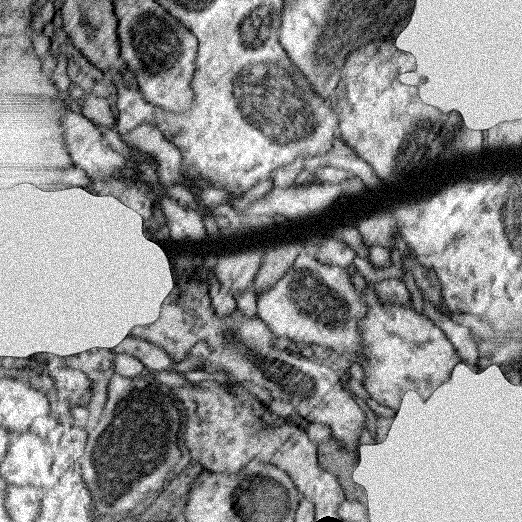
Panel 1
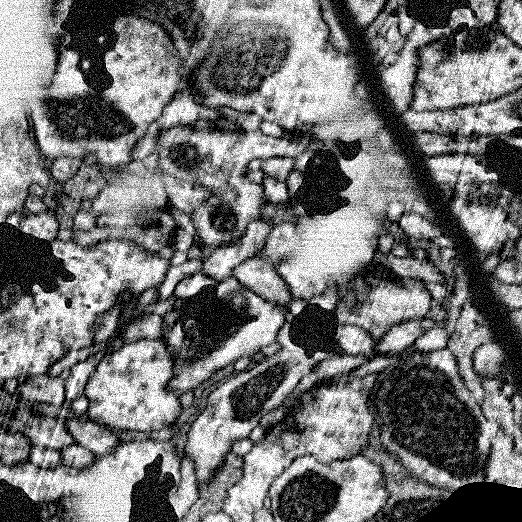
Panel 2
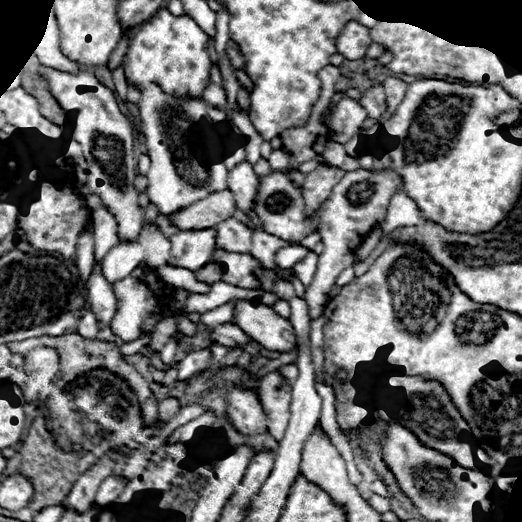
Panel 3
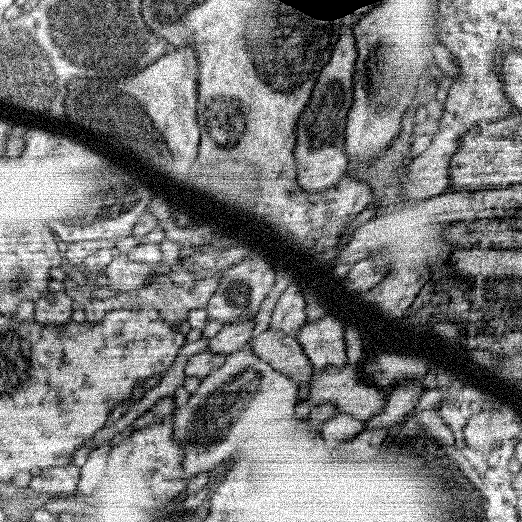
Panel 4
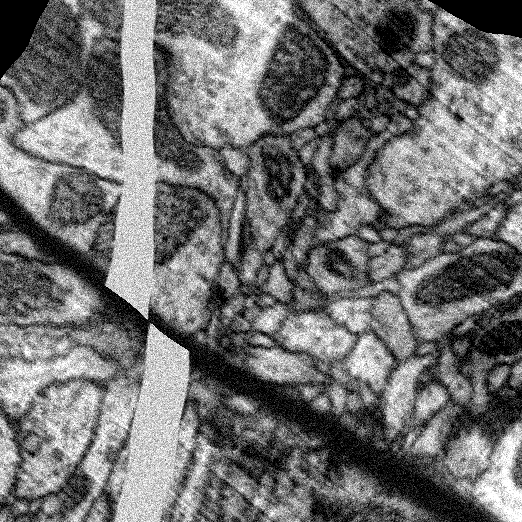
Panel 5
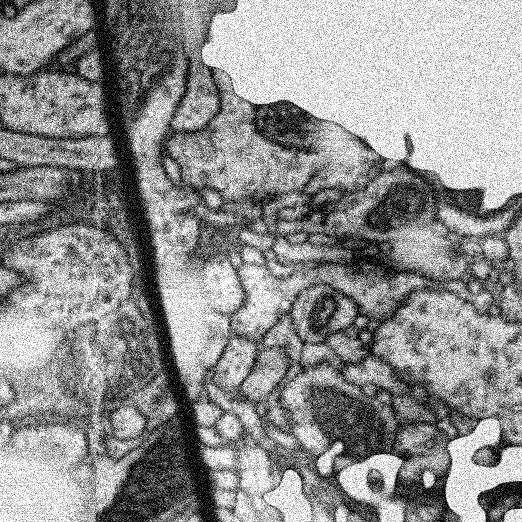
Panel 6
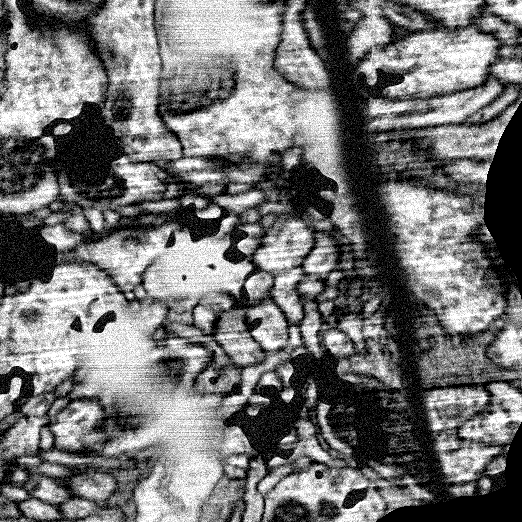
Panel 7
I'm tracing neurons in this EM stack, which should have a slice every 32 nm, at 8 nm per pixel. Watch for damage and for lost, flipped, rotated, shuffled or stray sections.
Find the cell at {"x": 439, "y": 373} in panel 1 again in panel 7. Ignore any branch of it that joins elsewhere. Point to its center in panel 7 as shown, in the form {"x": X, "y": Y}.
{"x": 78, "y": 427}

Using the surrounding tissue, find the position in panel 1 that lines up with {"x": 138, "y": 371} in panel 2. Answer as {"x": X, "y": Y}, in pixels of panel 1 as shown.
{"x": 404, "y": 343}

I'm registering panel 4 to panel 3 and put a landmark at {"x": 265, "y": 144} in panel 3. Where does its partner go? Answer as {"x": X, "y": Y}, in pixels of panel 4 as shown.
{"x": 187, "y": 336}

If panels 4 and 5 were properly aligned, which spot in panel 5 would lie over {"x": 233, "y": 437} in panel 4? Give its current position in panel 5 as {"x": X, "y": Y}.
{"x": 488, "y": 296}

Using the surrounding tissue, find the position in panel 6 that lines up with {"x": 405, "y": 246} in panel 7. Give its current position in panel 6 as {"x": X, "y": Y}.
{"x": 74, "y": 283}

